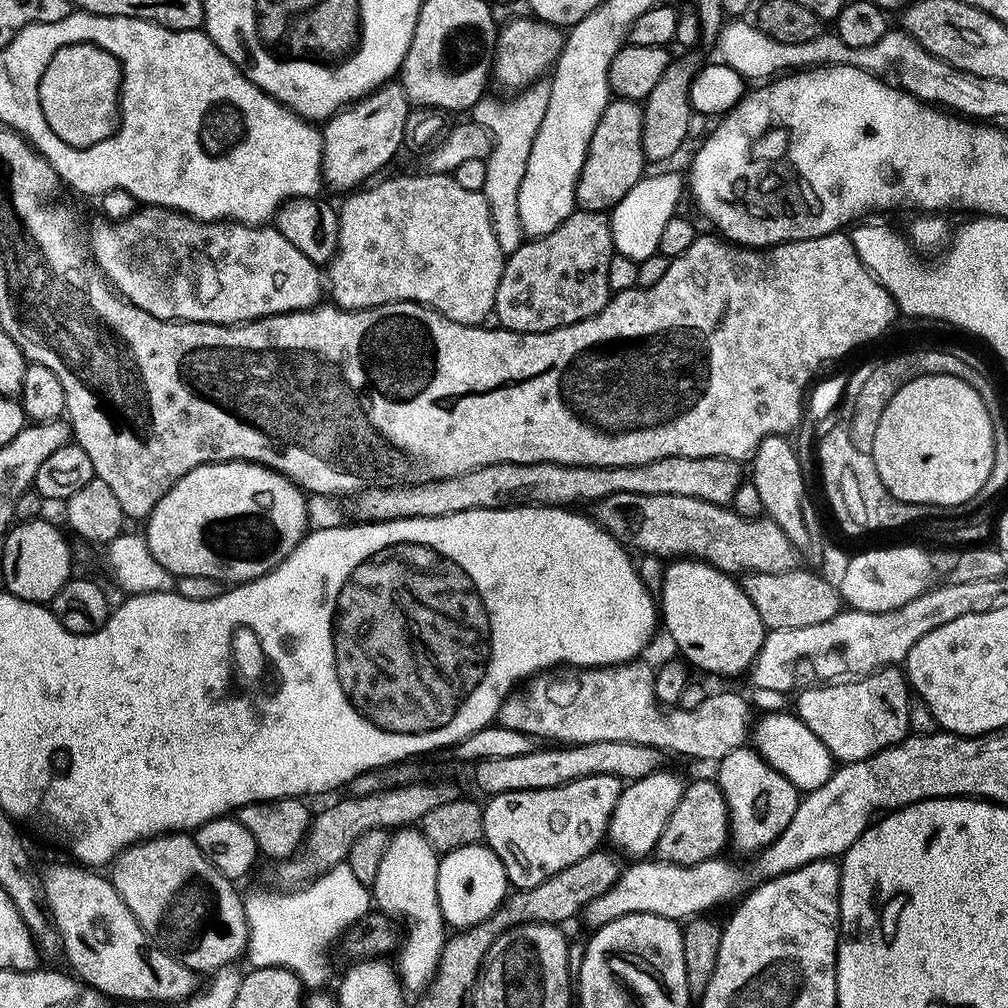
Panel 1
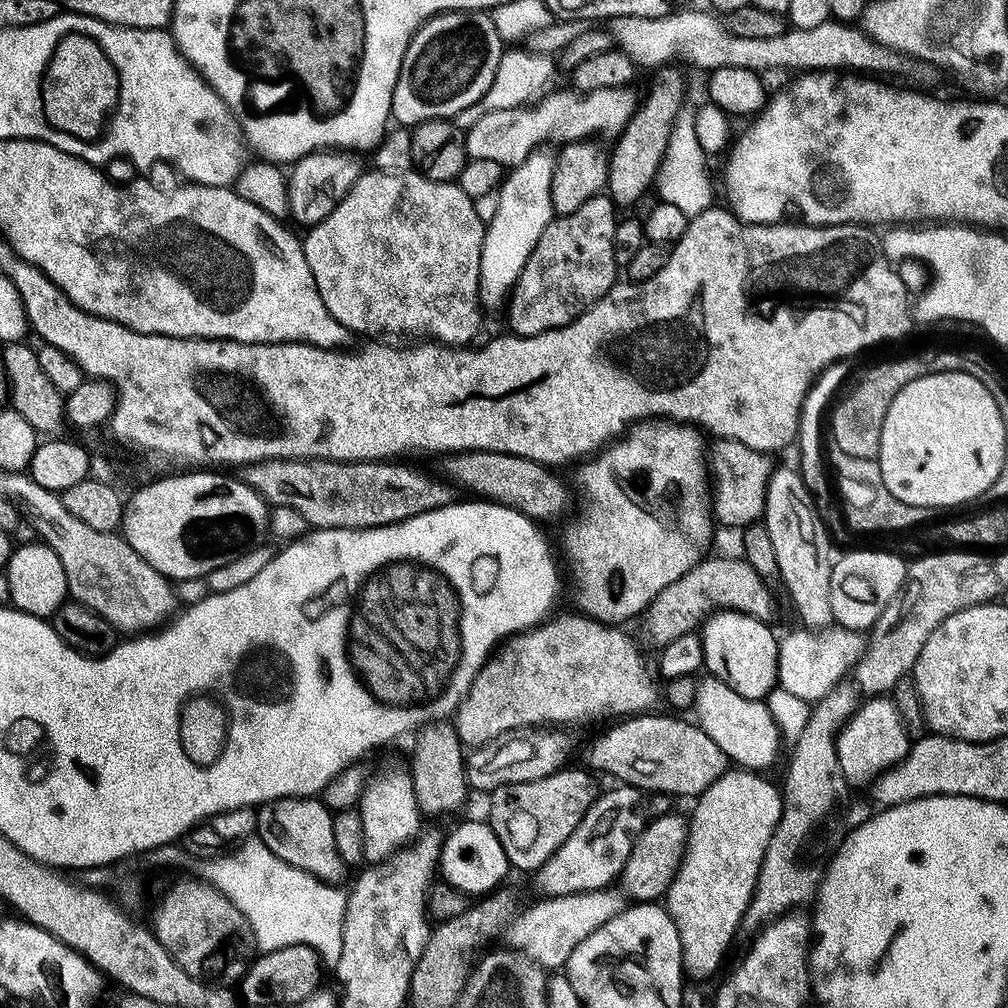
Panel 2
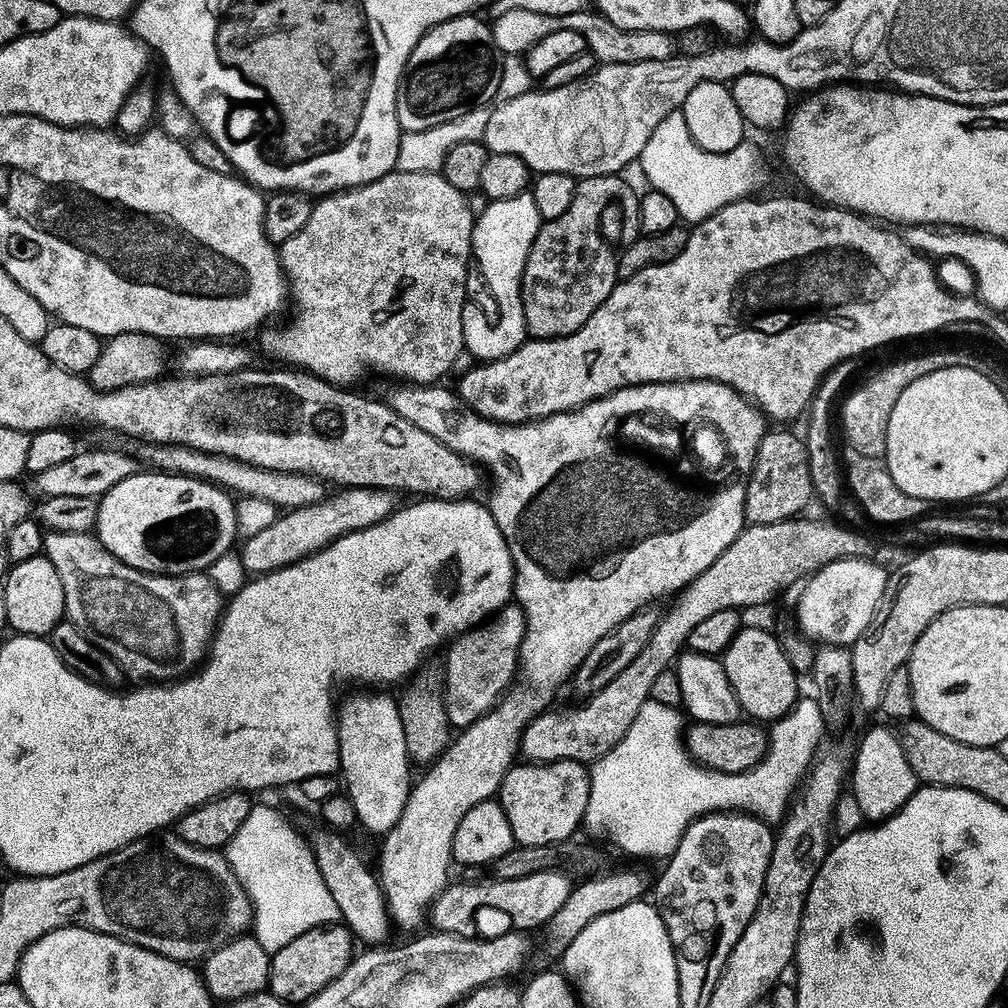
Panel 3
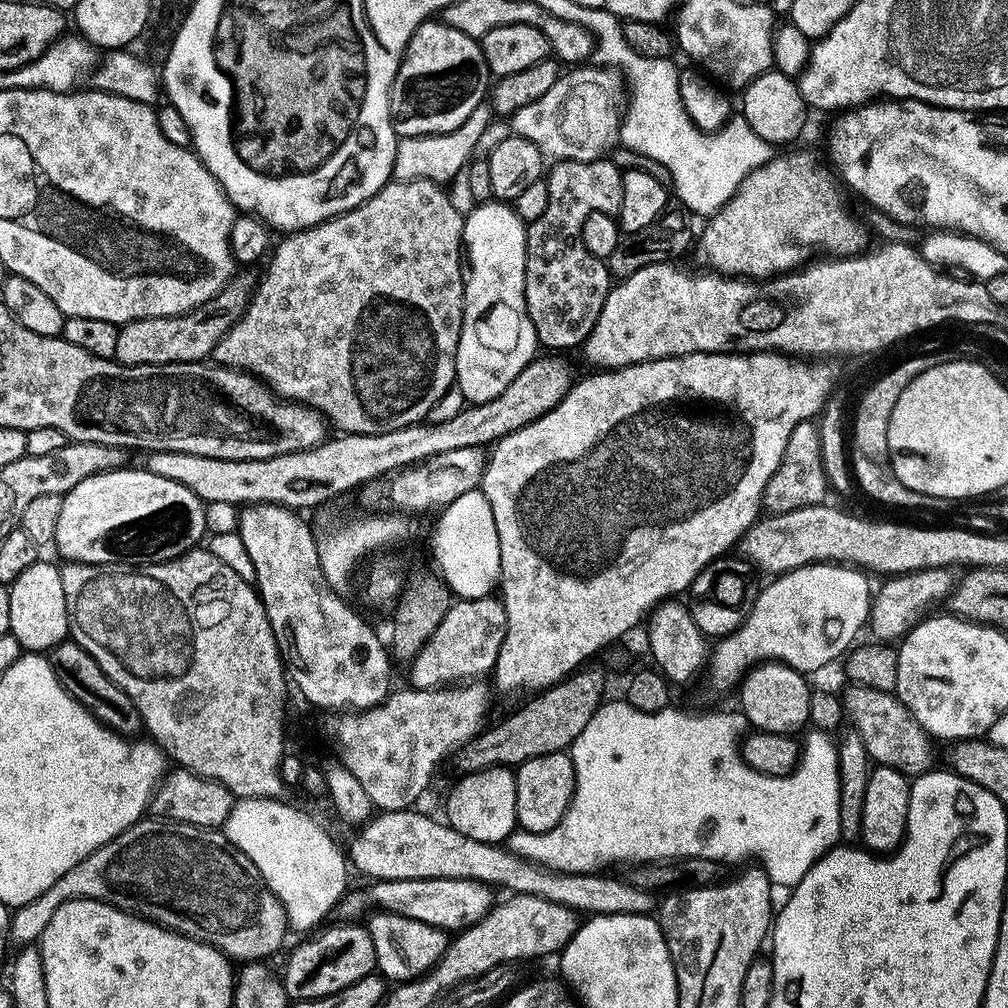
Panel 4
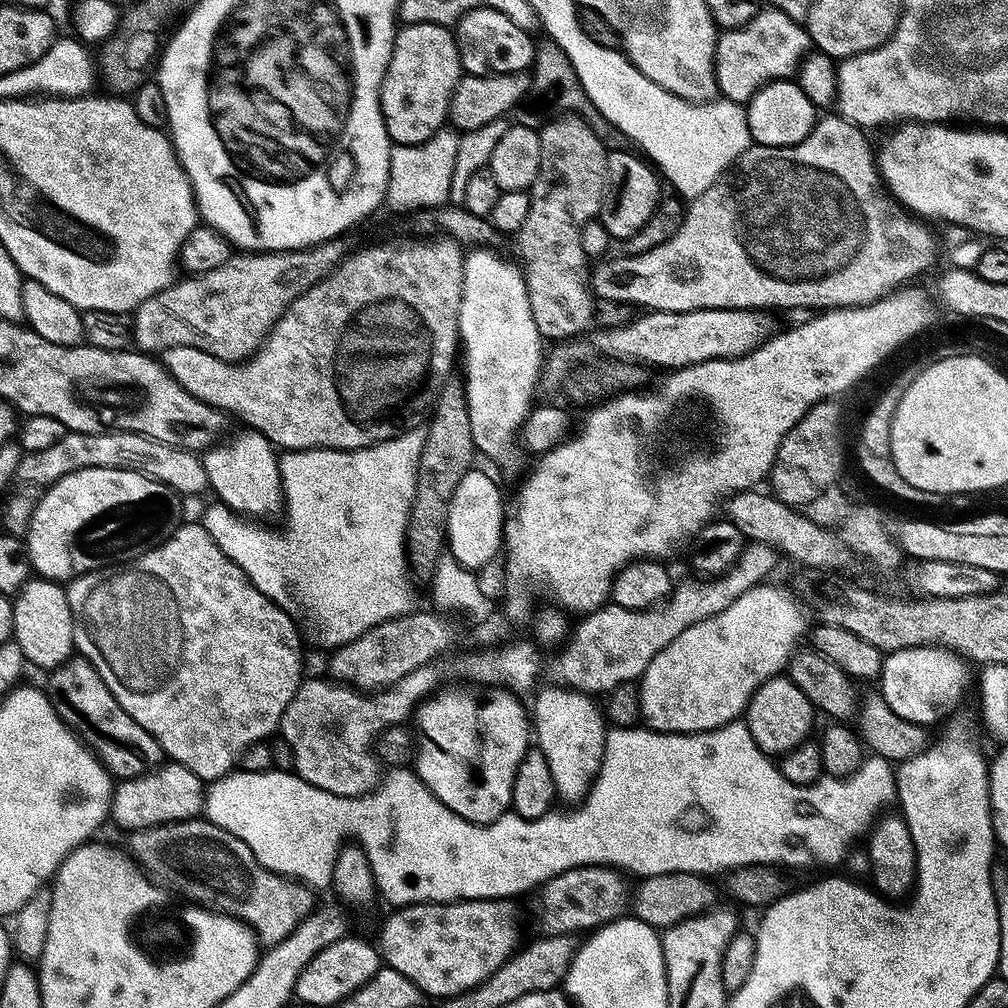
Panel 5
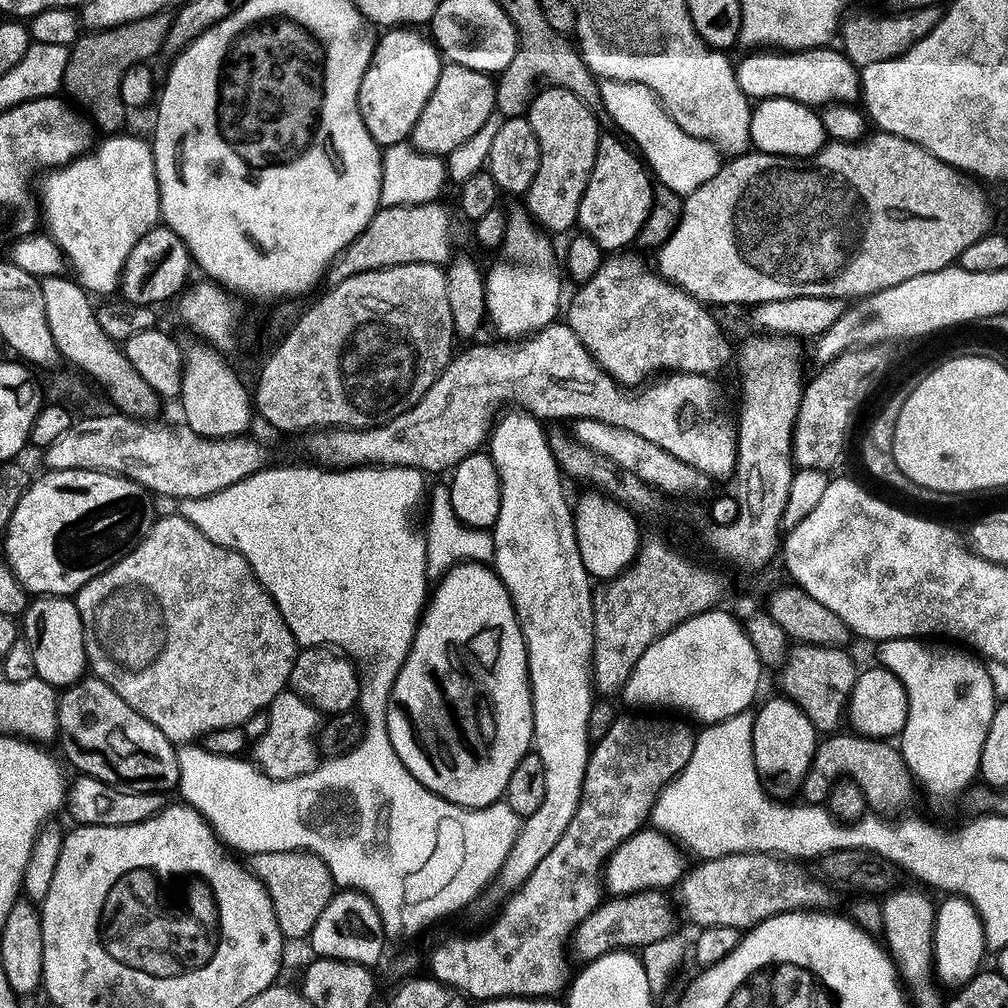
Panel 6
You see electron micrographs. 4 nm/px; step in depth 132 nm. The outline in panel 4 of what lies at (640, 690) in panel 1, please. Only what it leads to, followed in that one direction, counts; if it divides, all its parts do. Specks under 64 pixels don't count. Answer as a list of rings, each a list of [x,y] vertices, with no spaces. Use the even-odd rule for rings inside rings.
[[[495,595],[474,598],[473,600],[453,599],[452,605],[446,610],[442,622],[430,634],[430,638],[420,648],[420,653],[407,665],[407,680],[413,688],[439,688],[453,682],[472,682],[477,678],[491,673],[496,666],[498,650],[502,650],[502,642],[506,636],[506,610],[504,601]]]

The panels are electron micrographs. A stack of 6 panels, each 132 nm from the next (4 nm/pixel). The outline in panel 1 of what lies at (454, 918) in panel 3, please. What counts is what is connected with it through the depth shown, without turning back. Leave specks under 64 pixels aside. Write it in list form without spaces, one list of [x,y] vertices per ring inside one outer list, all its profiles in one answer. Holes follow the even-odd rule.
[[[657,770],[649,776],[642,777],[641,780],[633,780],[621,791],[618,802],[612,811],[612,817],[608,823],[607,843],[612,843],[613,849],[624,848],[624,852],[628,858],[644,858],[655,849],[658,838],[662,838],[662,830],[666,830],[666,822],[670,822],[670,814],[674,814],[674,808],[678,806],[678,802],[682,798],[685,781],[680,781],[672,772],[663,772]]]

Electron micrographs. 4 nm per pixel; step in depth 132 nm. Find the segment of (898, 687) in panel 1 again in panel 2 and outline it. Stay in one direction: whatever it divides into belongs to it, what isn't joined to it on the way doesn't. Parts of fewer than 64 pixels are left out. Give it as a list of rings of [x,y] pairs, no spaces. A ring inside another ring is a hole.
[[[884,694],[865,699],[836,735],[838,762],[852,786],[871,785],[882,773],[896,767],[897,762],[907,756],[909,747],[910,737],[898,714],[898,706]]]

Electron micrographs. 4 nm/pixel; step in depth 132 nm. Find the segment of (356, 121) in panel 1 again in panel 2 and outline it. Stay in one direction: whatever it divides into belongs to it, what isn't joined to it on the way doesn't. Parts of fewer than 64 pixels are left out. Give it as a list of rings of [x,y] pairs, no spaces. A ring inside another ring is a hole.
[[[317,150],[309,156],[291,165],[288,177],[288,210],[291,219],[296,219],[303,226],[311,226],[322,222],[346,198],[346,194],[358,182],[362,174],[359,155],[348,150]]]

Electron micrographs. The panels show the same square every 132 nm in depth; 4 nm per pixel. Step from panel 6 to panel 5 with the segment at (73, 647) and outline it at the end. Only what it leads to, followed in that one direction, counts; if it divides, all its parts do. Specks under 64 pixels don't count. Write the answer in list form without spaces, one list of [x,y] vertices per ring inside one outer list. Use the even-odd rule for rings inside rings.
[[[32,578],[14,596],[12,634],[15,647],[27,663],[29,660],[43,670],[54,669],[73,655],[74,608],[70,600],[68,604],[68,596],[60,588],[63,587],[59,583]]]

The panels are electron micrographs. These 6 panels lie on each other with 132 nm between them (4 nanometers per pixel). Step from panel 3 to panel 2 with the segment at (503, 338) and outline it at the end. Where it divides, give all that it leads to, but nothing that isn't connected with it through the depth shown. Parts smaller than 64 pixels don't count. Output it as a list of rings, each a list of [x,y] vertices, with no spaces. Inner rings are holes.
[[[537,150],[521,164],[515,165],[505,175],[499,189],[500,201],[496,204],[492,221],[489,219],[484,229],[480,259],[480,302],[485,309],[505,307],[516,279],[522,274],[522,266],[526,266],[526,258],[530,258],[538,238],[542,238],[542,230],[546,230],[548,223],[554,219],[550,186],[556,161],[544,152],[547,151]]]

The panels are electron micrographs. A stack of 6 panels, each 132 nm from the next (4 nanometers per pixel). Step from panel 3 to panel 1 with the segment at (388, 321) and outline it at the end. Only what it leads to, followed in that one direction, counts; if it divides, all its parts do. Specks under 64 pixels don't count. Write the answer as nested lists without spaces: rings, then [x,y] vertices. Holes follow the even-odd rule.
[[[428,172],[424,176],[392,176],[381,184],[373,183],[373,188],[353,191],[343,197],[344,205],[339,205],[336,222],[336,252],[332,255],[326,268],[326,288],[332,291],[331,303],[337,308],[376,308],[380,304],[393,304],[399,300],[409,300],[415,304],[425,304],[427,308],[442,313],[459,324],[480,326],[483,319],[494,311],[498,282],[502,278],[502,270],[506,259],[505,252],[498,246],[498,238],[494,234],[494,226],[490,218],[490,206],[483,192],[466,190],[458,186],[455,175],[443,172]]]

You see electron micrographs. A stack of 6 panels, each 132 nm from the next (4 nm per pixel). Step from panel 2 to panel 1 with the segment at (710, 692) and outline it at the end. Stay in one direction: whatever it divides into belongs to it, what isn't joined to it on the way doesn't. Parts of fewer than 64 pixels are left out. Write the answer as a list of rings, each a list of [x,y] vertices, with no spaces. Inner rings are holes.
[[[768,712],[760,721],[759,719],[755,721],[754,747],[767,764],[778,770],[778,774],[785,776],[801,794],[807,794],[831,778],[834,771],[834,757],[818,738],[818,734],[810,730],[810,726],[802,723],[799,716],[788,712]]]

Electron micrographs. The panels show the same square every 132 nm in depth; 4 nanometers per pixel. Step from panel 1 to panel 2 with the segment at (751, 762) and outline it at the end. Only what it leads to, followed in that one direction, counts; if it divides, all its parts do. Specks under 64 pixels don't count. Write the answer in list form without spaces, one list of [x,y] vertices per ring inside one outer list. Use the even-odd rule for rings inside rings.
[[[739,766],[729,767],[727,772],[722,774],[722,778],[718,778],[718,782],[714,782],[707,788],[701,796],[695,797],[692,808],[692,816],[688,820],[688,849],[684,852],[684,857],[680,863],[678,874],[674,878],[674,882],[670,882],[668,887],[668,895],[666,897],[666,911],[668,917],[674,922],[674,926],[678,930],[678,938],[680,939],[680,959],[682,961],[682,968],[685,973],[692,975],[691,979],[696,982],[704,982],[707,976],[712,976],[720,968],[720,963],[724,960],[724,955],[728,952],[728,947],[732,944],[732,939],[735,938],[736,932],[741,931],[740,923],[746,914],[746,910],[752,901],[752,895],[756,889],[758,882],[758,874],[762,862],[766,858],[766,846],[770,846],[770,838],[774,834],[774,830],[780,821],[782,814],[782,802],[784,801],[781,789],[776,788],[767,780],[767,775],[761,774],[756,770],[749,770]]]

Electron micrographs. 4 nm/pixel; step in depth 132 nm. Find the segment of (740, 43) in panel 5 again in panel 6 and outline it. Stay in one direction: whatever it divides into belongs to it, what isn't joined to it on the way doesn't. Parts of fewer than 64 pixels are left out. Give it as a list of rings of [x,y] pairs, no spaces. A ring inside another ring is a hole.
[[[825,46],[820,48],[808,48],[800,51],[785,50],[752,50],[735,65],[738,86],[753,101],[775,100],[776,98],[787,98],[797,100],[799,104],[809,106],[827,106],[833,104],[855,105],[861,99],[860,91],[860,68],[848,61],[848,57],[836,46]]]

